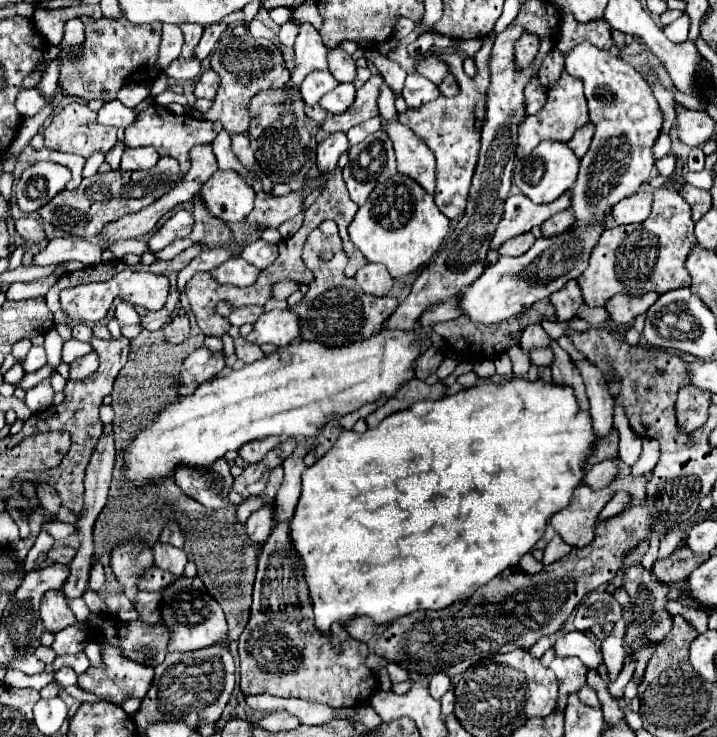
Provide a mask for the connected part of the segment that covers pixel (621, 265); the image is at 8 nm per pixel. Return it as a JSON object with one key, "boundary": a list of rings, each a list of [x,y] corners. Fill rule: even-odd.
{"boundary":[[[662,186],[654,192],[654,204],[650,216],[642,224],[610,226],[594,254],[586,274],[578,278],[582,298],[588,306],[604,306],[614,294],[642,296],[646,292],[664,294],[682,286],[690,286],[690,272],[686,270],[686,258],[696,244],[694,220],[690,204],[672,186]]]}

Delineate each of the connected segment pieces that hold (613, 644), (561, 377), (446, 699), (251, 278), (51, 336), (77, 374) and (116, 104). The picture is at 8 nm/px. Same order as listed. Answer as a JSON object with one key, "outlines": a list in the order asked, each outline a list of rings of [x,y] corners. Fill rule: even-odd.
{"outlines":[[[[618,620],[614,624],[614,630],[608,634],[608,638],[602,640],[602,656],[604,656],[604,662],[606,662],[606,668],[610,672],[610,680],[614,682],[622,664],[624,664],[624,658],[626,658],[626,650],[624,650],[624,632],[626,632],[626,622],[624,620]]],[[[556,340],[550,342],[550,348],[554,352],[554,360],[552,360],[552,380],[564,386],[572,386],[574,394],[578,398],[578,404],[582,406],[582,410],[588,410],[588,398],[584,392],[584,384],[582,384],[582,376],[578,372],[578,368],[574,366],[574,362],[570,360],[570,356],[558,346]]],[[[450,678],[452,680],[452,688],[442,696],[442,720],[454,710],[454,702],[456,702],[456,698],[454,698],[454,684],[456,684],[456,680],[454,678]]],[[[230,258],[222,266],[210,270],[212,278],[218,284],[232,284],[232,286],[250,286],[256,282],[260,270],[248,264],[244,258]]],[[[52,328],[46,336],[44,336],[44,348],[46,348],[46,354],[48,354],[48,364],[50,366],[58,366],[60,364],[60,350],[62,350],[62,338],[60,334]]],[[[92,350],[90,354],[74,360],[70,364],[70,378],[72,380],[82,380],[82,378],[88,378],[90,372],[94,372],[98,368],[98,354]]],[[[112,100],[112,102],[106,102],[98,112],[98,122],[114,128],[128,128],[136,122],[136,110],[126,108],[120,100]]]]}

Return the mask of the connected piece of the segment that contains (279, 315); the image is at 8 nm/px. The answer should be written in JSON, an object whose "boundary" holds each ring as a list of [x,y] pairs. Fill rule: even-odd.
{"boundary":[[[290,308],[264,312],[256,322],[254,330],[246,336],[248,342],[254,344],[274,344],[286,346],[300,338],[300,318]]]}

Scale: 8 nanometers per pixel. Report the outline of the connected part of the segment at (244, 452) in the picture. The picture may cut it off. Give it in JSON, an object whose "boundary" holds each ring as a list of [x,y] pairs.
{"boundary":[[[266,438],[266,442],[250,442],[250,444],[242,446],[242,450],[238,454],[244,458],[246,464],[256,464],[256,462],[262,462],[266,458],[266,454],[280,444],[282,444],[282,438]]]}

